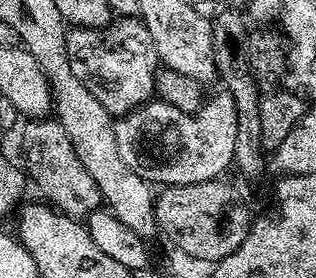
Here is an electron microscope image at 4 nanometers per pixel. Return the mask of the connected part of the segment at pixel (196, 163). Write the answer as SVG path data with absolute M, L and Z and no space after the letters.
M219 90L194 112L179 110L158 98L140 104L115 120L117 148L135 174L155 186L175 187L218 179L234 163L237 110L232 95Z

